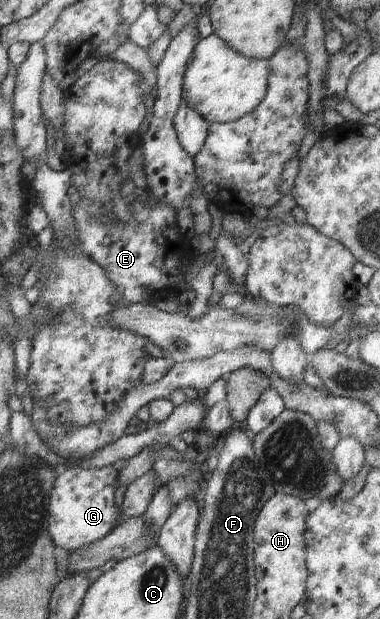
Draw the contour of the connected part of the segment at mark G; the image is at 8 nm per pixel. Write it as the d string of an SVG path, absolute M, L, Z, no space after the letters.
M73 467L59 472L50 491L48 519L48 530L55 546L72 552L105 537L115 527L115 522L121 514L114 498L117 479L113 486L111 483L103 483L103 480L109 481L109 479L113 479L113 475L111 473L106 475L106 470L87 471L85 468Z

